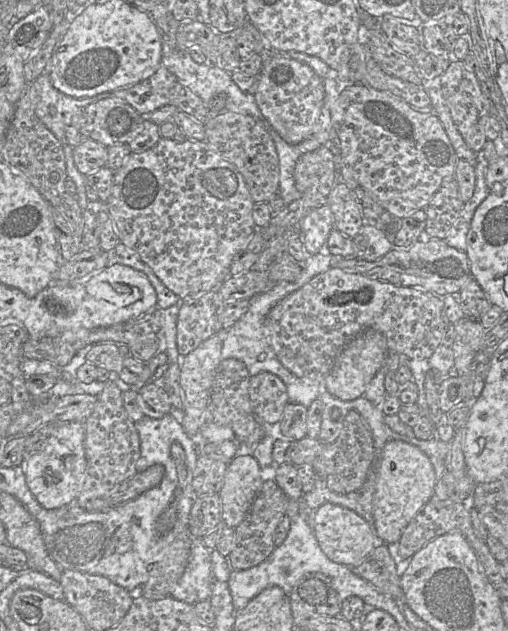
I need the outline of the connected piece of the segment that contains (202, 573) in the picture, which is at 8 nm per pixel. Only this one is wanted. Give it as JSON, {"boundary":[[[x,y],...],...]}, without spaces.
{"boundary":[[[192,538],[187,566],[170,591],[170,596],[194,605],[211,596],[211,550],[199,538]]]}

